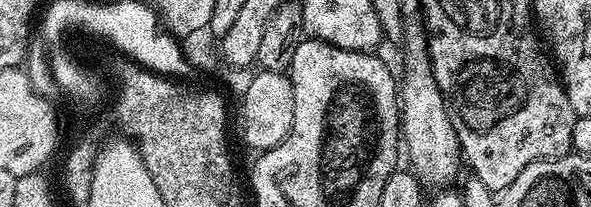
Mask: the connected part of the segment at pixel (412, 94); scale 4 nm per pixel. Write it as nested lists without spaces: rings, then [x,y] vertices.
[[[419,25],[407,27],[406,33],[402,38],[402,47],[404,46],[404,79],[401,77],[398,82],[398,101],[400,103],[400,113],[402,115],[402,138],[408,144],[408,154],[412,160],[411,169],[417,173],[423,174],[436,184],[452,184],[459,172],[461,164],[460,141],[456,139],[454,132],[454,118],[450,113],[447,104],[444,102],[442,92],[434,80],[432,65],[428,59],[428,39],[425,31]]]

